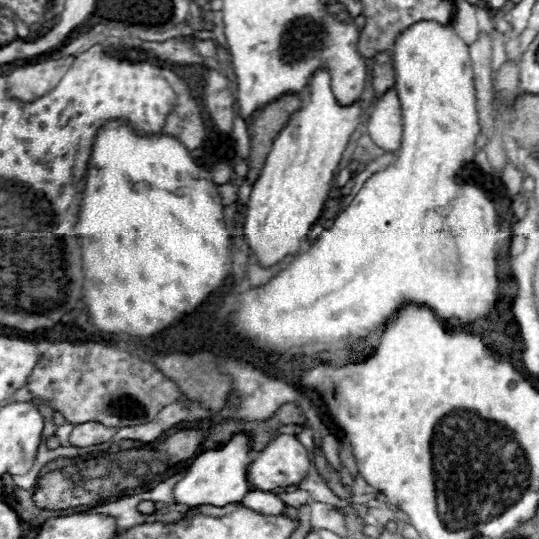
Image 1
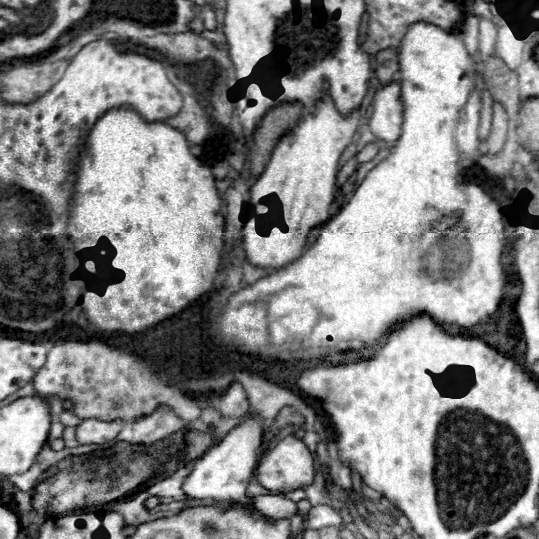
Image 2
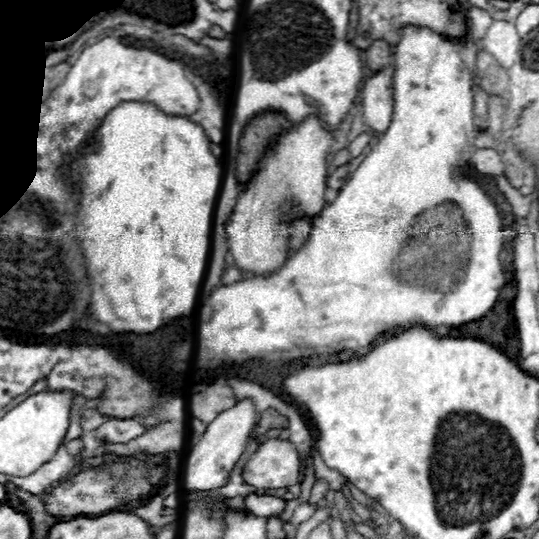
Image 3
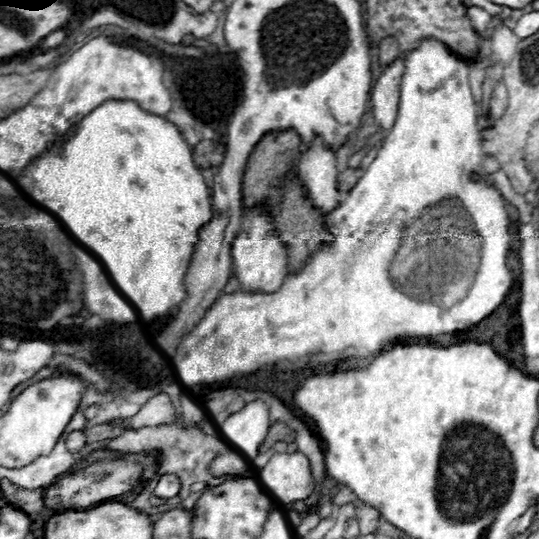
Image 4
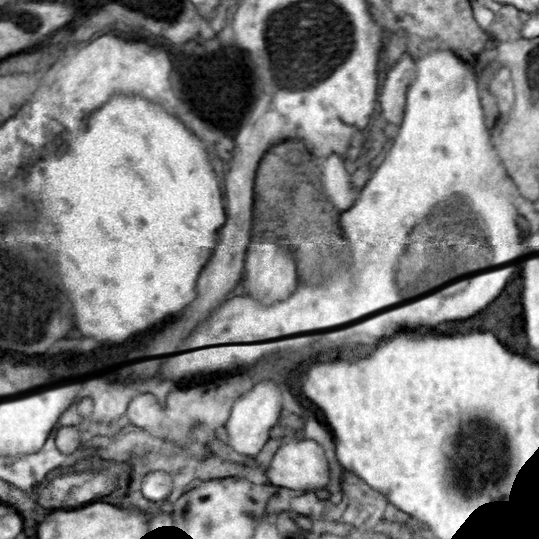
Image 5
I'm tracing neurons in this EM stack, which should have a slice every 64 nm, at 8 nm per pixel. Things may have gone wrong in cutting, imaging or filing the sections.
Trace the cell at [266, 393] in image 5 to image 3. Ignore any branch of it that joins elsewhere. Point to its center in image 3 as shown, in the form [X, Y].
[206, 468]

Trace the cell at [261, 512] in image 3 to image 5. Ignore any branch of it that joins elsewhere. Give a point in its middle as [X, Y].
[309, 505]

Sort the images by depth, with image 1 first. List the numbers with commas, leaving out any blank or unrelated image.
1, 2, 3, 4, 5

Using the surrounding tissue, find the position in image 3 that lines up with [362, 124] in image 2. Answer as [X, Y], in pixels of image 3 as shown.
[349, 123]

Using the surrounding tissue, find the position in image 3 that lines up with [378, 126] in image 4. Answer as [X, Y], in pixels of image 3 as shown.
[372, 121]

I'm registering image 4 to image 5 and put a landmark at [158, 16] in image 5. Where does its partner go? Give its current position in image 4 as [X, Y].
[152, 17]

